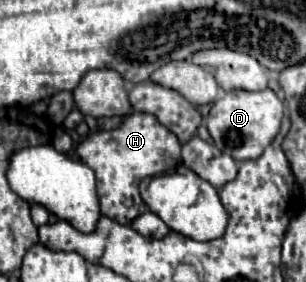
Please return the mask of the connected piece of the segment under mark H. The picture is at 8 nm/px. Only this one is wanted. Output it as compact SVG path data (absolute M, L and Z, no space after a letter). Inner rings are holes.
M130 112L128 116L124 116L118 128L110 132L100 130L90 134L76 146L74 158L82 160L88 168L94 170L100 192L100 212L104 216L126 226L132 222L130 226L146 238L164 238L170 232L170 228L154 212L146 212L148 208L138 192L138 184L144 176L170 172L182 164L178 138L162 124L158 124L152 114Z

